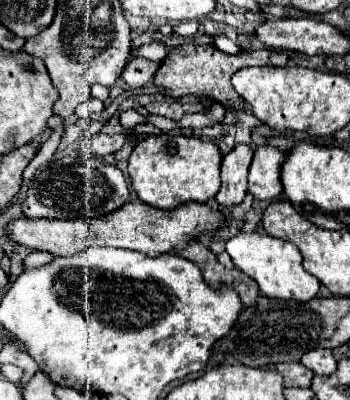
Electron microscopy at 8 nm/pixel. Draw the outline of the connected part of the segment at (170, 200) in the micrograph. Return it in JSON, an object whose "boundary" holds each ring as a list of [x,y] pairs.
{"boundary":[[[162,133],[136,143],[130,155],[128,173],[140,201],[160,209],[174,209],[188,201],[206,203],[212,199],[220,189],[220,163],[222,153],[216,143],[198,137]]]}

